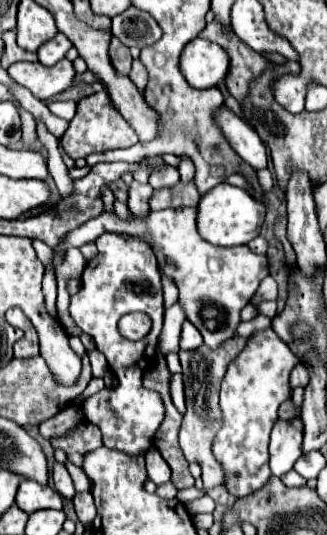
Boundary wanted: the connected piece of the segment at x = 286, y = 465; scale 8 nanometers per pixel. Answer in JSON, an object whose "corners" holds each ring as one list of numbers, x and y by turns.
{"corners":[[278,420,270,438,270,470,282,476,292,470,294,462,302,456,302,422]]}

